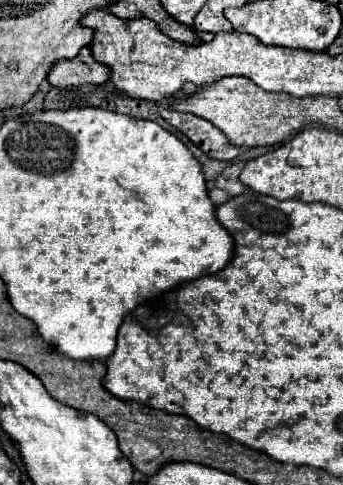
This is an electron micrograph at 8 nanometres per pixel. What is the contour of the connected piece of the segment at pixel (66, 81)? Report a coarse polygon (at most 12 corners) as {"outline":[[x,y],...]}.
{"outline":[[82,48],[52,66],[52,86],[102,84],[110,68]]}

